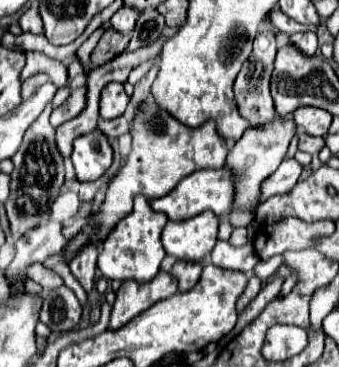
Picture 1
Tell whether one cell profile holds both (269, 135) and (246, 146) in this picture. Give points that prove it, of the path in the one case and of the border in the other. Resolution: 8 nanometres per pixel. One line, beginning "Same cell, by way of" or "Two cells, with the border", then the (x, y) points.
Same cell, by way of (257, 138)

